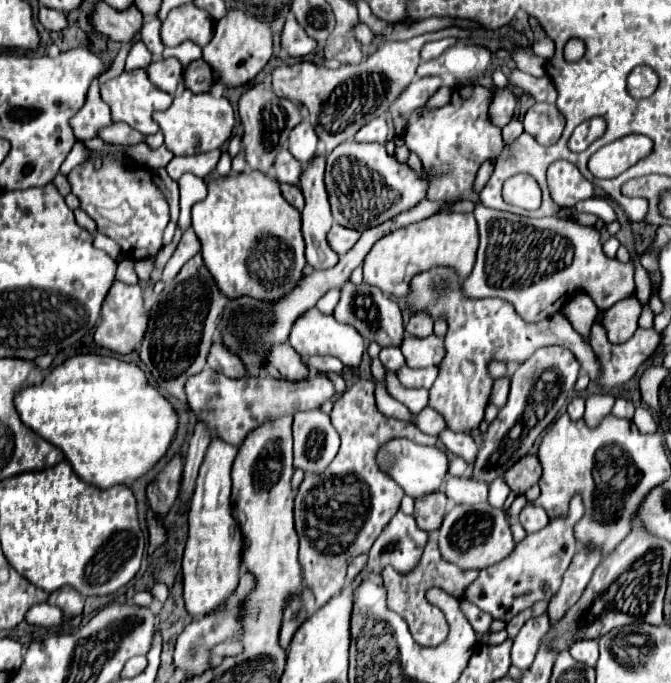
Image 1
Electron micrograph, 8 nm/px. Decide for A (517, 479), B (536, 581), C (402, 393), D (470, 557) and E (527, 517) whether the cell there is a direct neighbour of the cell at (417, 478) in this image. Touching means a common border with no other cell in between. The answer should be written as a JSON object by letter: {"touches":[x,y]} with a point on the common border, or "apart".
{"A":"apart","B":"apart","C":"apart","D":"apart","E":"apart"}

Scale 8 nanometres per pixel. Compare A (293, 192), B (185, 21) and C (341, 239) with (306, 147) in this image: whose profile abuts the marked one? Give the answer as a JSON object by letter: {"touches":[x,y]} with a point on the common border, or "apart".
{"A":"apart","B":"apart","C":"apart"}

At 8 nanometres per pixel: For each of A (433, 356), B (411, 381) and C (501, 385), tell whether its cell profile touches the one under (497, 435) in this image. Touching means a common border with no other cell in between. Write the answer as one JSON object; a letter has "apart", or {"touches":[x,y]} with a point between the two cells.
{"A":"apart","B":"apart","C":{"touches":[508,394]}}

